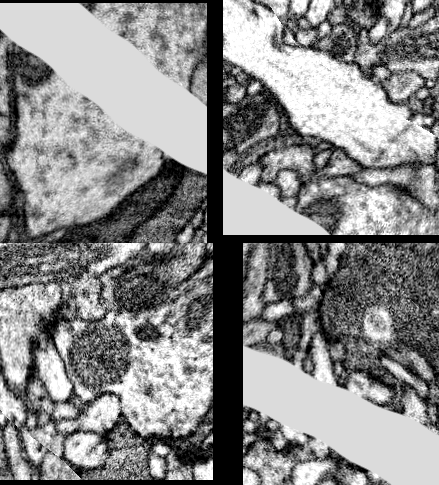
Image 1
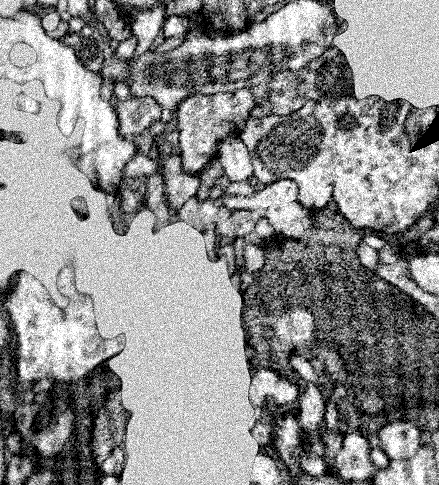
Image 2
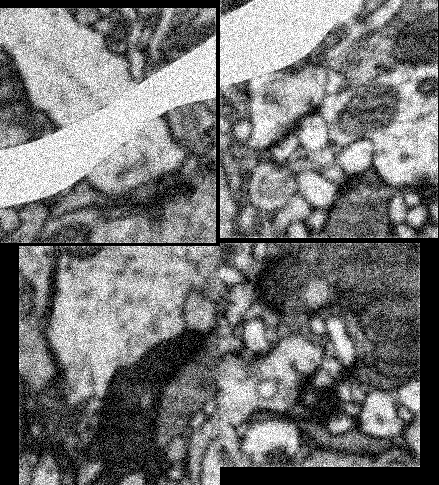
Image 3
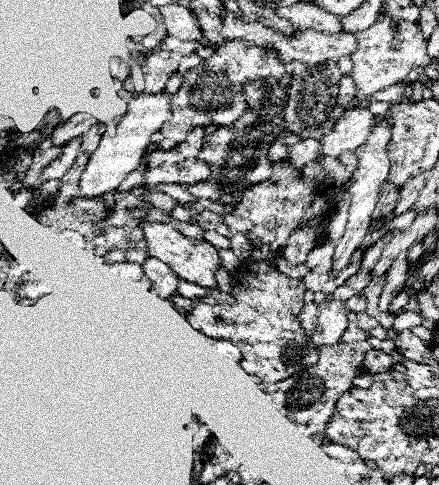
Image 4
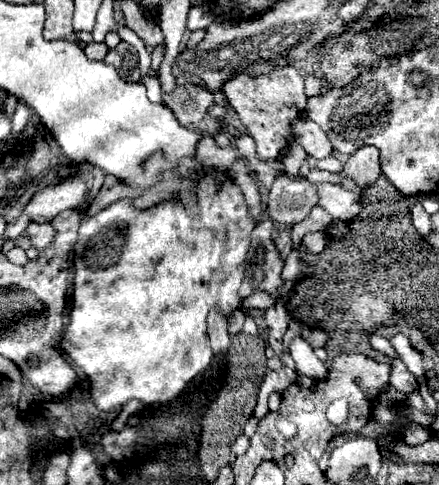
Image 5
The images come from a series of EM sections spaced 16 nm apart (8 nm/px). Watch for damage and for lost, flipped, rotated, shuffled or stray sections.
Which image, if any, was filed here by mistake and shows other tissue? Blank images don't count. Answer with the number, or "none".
4

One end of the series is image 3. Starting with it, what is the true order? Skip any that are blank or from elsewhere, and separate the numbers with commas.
3, 5, 2, 1

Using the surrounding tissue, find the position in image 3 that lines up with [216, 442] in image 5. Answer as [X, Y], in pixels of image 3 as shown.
[173, 412]

